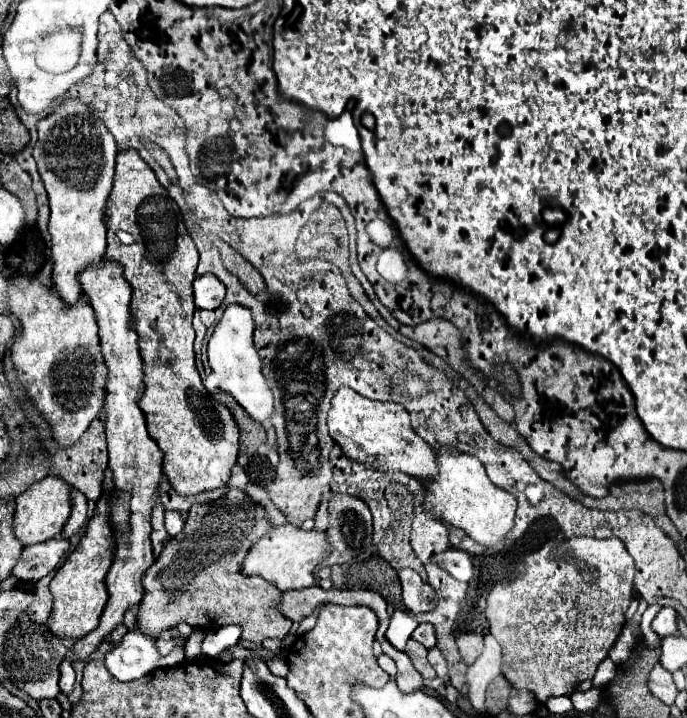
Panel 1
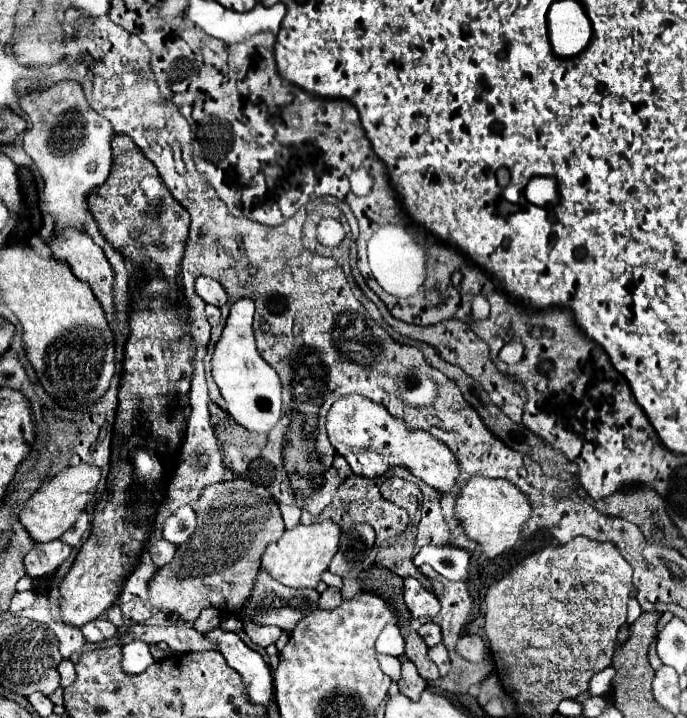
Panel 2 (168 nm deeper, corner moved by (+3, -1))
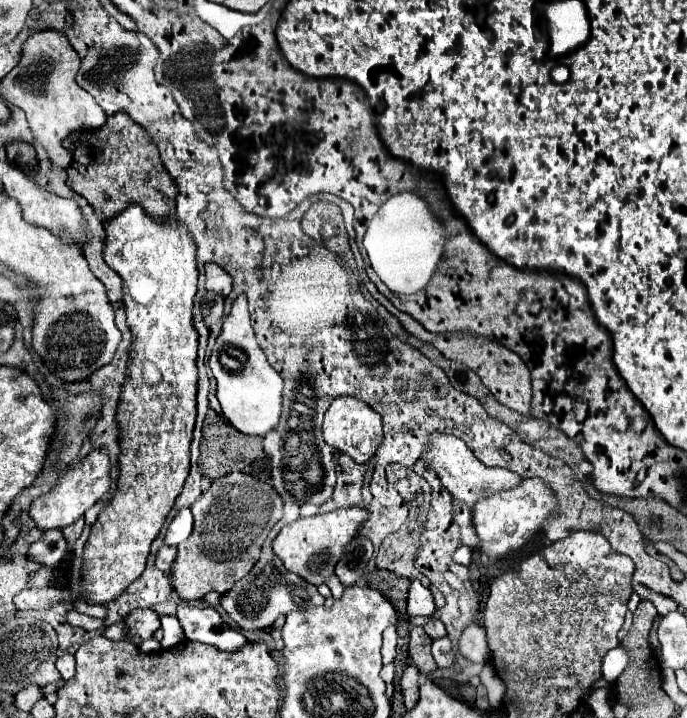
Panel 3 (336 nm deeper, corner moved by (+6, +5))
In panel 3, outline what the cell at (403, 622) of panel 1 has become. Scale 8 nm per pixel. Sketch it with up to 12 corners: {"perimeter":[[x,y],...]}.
{"perimeter":[[388,626],[382,644],[382,662],[396,658],[396,628]]}

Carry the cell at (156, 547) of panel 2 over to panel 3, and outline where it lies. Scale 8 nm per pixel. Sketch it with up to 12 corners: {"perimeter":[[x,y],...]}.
{"perimeter":[[164,544],[156,554],[156,566],[170,576],[176,548]]}

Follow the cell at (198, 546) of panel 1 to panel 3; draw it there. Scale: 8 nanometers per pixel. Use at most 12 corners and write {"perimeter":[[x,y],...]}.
{"perimeter":[[242,472],[194,502],[172,586],[226,594],[282,518],[270,484]]}

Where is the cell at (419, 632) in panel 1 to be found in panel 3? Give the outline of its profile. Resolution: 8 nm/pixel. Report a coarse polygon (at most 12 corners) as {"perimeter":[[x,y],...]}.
{"perimeter":[[438,618],[424,626],[430,638],[446,636],[446,628]]}

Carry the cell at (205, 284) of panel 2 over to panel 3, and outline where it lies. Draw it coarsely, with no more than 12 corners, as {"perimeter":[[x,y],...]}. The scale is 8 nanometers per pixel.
{"perimeter":[[206,264],[206,290],[228,296],[232,276],[218,264]]}

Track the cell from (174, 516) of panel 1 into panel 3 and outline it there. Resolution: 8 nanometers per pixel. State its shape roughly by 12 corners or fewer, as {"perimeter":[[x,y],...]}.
{"perimeter":[[182,508],[164,542],[178,546],[192,534],[192,512]]}

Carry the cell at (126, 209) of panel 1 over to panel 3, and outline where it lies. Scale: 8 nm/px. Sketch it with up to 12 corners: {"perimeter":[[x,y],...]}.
{"perimeter":[[128,114],[82,134],[66,184],[106,220],[166,218],[176,184]]}

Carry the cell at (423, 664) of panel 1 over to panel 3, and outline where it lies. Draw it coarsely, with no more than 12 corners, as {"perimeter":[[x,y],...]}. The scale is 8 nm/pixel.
{"perimeter":[[412,626],[408,654],[420,674],[438,668],[430,652],[432,638]]}

